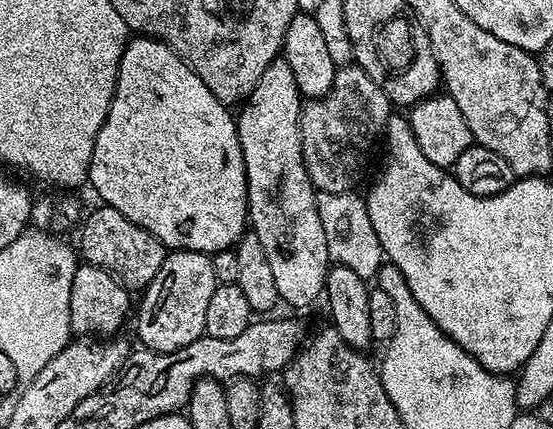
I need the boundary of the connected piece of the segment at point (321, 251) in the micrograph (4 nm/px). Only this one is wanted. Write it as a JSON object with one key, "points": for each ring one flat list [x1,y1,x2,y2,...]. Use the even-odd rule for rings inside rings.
{"points":[[277,59,266,67,258,87,239,106,236,117,248,176,250,229,262,239,281,302,296,309,314,304,319,297,321,300,330,268,326,234,316,210,317,190,312,187,302,155,301,104,293,72,287,62]]}

